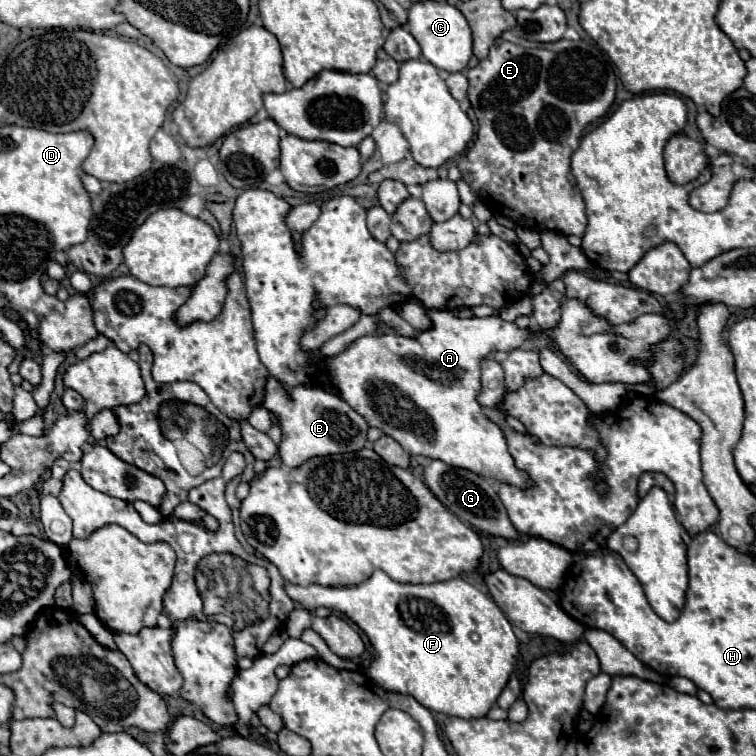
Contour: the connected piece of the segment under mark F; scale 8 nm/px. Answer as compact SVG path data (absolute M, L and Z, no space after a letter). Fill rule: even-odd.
M376 570L364 584L354 588L326 588L320 584L298 586L286 582L284 590L288 596L292 596L292 600L298 600L308 610L326 606L330 610L340 610L350 620L354 620L366 632L378 654L366 674L384 690L416 696L416 700L420 700L420 704L424 704L428 710L444 712L464 720L482 718L494 706L496 698L514 672L518 658L518 638L510 622L488 594L474 590L474 586L464 578L452 578L434 584L402 584L392 580L386 572Z

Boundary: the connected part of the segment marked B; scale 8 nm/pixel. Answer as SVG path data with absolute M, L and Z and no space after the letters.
M270 376L266 382L264 406L280 416L280 428L282 428L280 458L290 468L304 464L304 460L312 456L356 452L366 444L366 430L368 430L366 420L360 414L356 414L340 396L328 390L306 384L288 388L284 382Z

